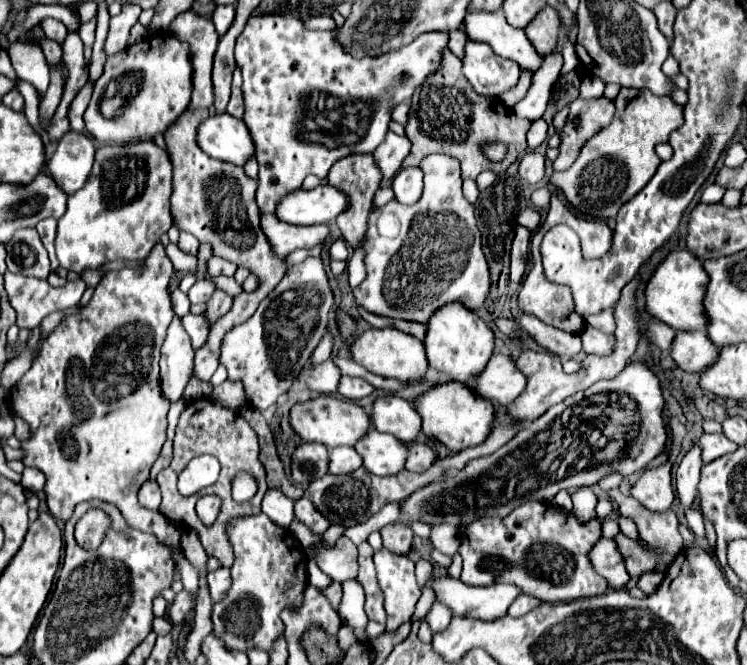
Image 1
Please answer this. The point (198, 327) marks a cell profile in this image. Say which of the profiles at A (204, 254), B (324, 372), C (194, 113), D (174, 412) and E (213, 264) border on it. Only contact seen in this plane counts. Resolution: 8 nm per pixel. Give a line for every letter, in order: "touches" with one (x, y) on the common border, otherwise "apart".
A: apart
B: apart
C: touches (206, 340)
D: apart
E: apart

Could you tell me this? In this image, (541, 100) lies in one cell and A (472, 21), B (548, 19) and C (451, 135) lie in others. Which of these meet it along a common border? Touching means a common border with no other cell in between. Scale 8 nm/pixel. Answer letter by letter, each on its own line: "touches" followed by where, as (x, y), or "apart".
A: touches (540, 66)
B: touches (557, 40)
C: touches (520, 116)

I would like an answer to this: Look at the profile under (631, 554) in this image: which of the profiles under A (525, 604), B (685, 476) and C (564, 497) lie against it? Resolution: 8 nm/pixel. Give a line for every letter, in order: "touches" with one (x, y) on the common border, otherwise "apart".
A: apart
B: apart
C: apart

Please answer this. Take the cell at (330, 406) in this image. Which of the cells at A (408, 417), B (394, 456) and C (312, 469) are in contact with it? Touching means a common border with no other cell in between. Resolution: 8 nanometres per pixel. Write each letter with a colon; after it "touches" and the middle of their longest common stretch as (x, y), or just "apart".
A: touches (370, 418)
B: touches (362, 437)
C: touches (318, 443)

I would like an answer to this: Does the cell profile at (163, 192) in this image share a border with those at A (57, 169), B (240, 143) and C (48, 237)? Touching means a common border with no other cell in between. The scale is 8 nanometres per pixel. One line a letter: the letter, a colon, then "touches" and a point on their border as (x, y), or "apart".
A: touches (88, 174)
B: apart
C: touches (54, 243)

